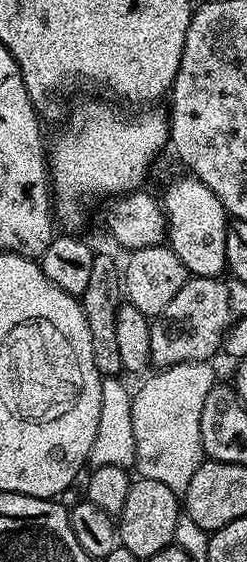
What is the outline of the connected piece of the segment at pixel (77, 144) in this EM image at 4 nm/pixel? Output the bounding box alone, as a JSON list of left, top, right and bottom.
[48,102,170,222]

